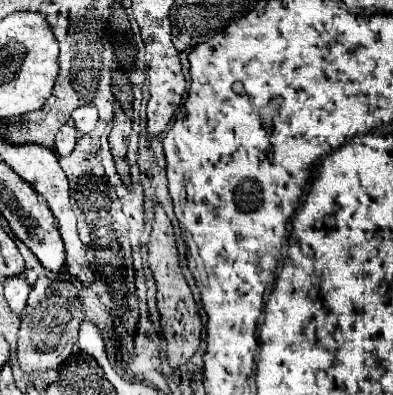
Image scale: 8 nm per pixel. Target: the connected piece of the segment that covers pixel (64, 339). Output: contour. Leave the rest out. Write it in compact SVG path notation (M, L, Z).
M46 272L32 286L18 332L18 362L24 372L58 368L74 352L78 330L84 322L84 302L78 284L80 280L66 272Z

